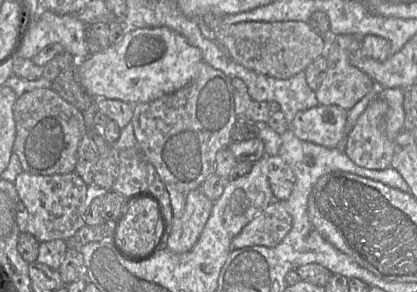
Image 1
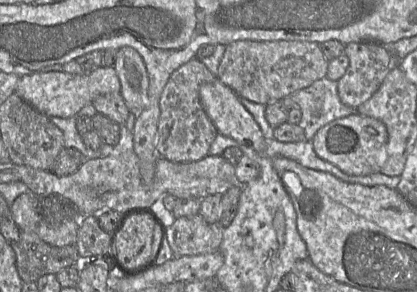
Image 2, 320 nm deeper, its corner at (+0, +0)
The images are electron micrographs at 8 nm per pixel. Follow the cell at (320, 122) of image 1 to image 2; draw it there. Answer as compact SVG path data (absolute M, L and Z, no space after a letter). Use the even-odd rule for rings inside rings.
M354 113L323 126L311 142L315 153L321 159L337 166L348 175L366 176L379 172L387 140L387 129L381 121Z

